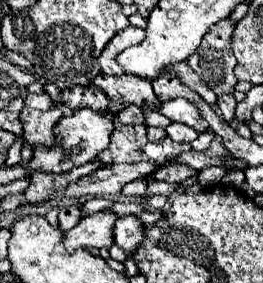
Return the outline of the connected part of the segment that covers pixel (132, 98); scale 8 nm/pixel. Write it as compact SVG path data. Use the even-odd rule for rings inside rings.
M101 74L101 78L93 80L93 84L103 86L105 94L117 104L141 106L147 126L163 126L163 128L167 128L171 124L171 120L165 118L157 110L161 102L153 94L153 88L151 88L149 80L141 80L141 78L129 76L129 74L125 74L121 78L113 78L113 76Z

